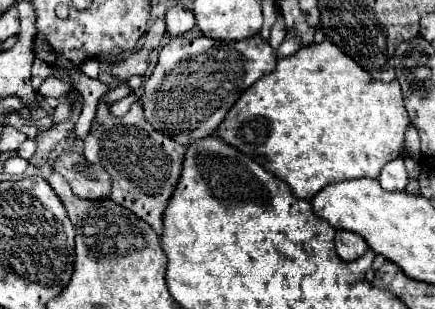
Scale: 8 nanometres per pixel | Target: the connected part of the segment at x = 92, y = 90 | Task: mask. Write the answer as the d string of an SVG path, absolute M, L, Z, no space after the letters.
M53 69L53 75L65 83L71 83L83 97L83 111L81 111L77 125L75 125L75 135L77 135L75 139L83 141L85 135L89 133L91 121L95 117L99 97L105 95L111 87L105 87L105 83L101 83L99 79L91 79L91 77L83 75L81 71L79 73L63 73L63 69Z

